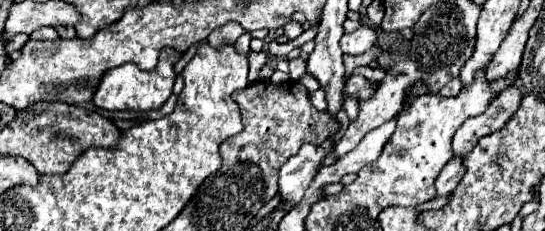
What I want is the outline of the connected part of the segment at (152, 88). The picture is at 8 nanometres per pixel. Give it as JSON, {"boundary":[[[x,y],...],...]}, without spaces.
{"boundary":[[[164,47],[158,59],[158,65],[152,71],[140,71],[138,65],[122,65],[120,69],[112,69],[108,75],[104,75],[104,81],[100,81],[94,103],[100,109],[108,109],[108,111],[158,111],[162,109],[162,105],[168,101],[168,97],[172,95],[172,87],[176,81],[176,71],[174,65],[180,61],[182,53],[178,53],[172,47]]]}

